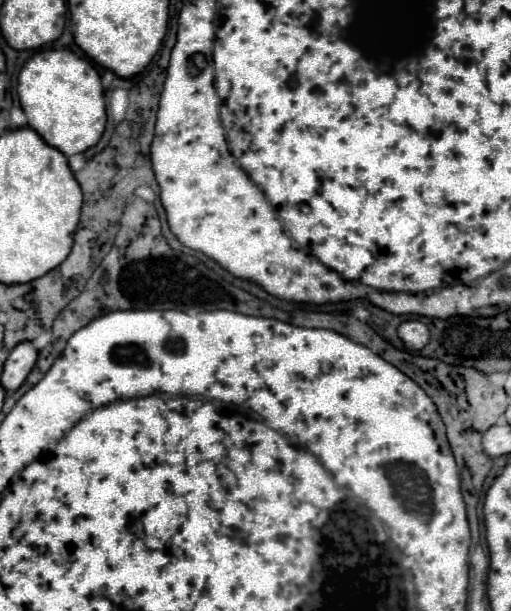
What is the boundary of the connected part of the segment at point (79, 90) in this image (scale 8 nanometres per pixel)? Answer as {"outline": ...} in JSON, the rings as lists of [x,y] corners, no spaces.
{"outline":[[[70,50],[36,52],[20,70],[18,96],[28,116],[28,126],[66,156],[92,148],[104,132],[106,104],[100,74],[88,60]]]}

